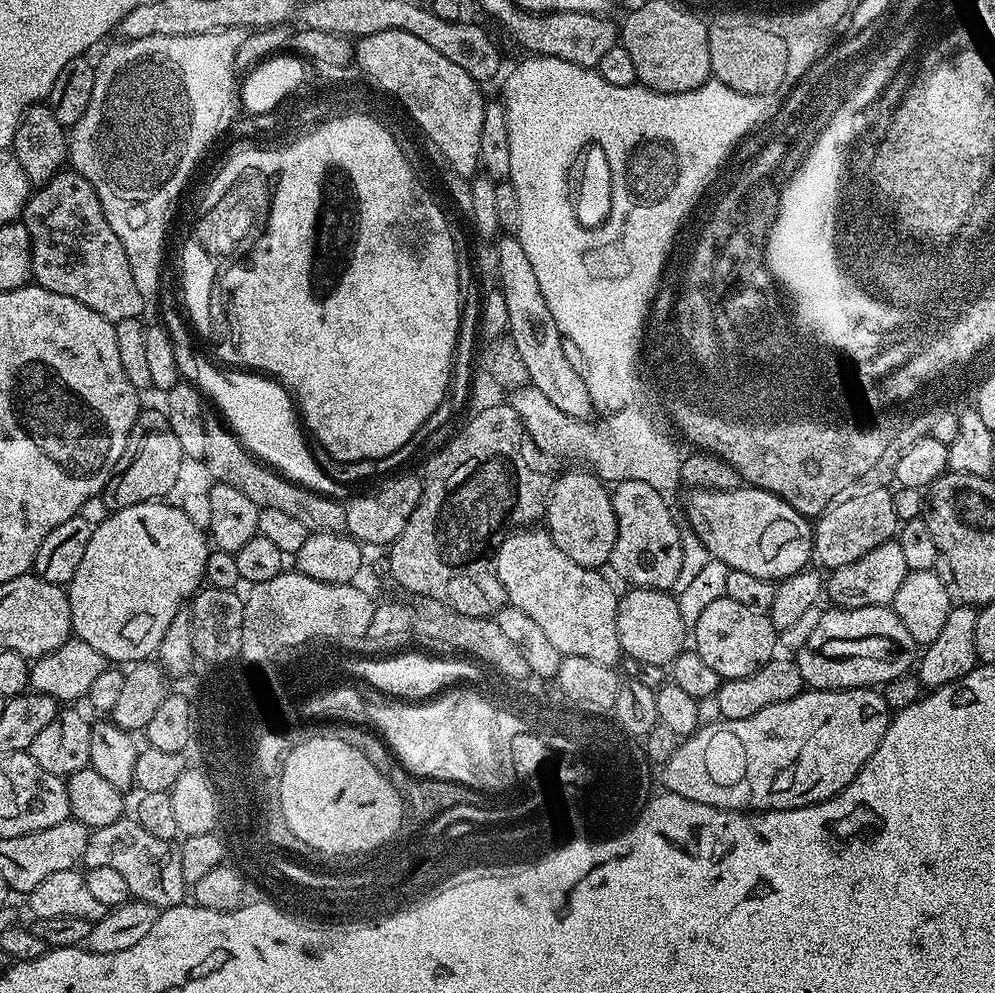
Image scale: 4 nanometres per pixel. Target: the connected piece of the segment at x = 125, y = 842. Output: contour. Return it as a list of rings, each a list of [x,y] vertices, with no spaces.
[[[121,818],[110,825],[91,829],[82,864],[85,869],[110,866],[113,870],[118,870],[126,886],[130,886],[130,897],[153,904],[157,910],[185,903],[186,885],[182,878],[179,847],[171,840],[156,838],[135,818]]]

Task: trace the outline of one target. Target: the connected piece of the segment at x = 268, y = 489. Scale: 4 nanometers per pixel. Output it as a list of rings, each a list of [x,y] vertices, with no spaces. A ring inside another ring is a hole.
[[[210,412],[205,415],[204,425],[206,426],[206,454],[203,461],[213,481],[234,486],[260,508],[281,510],[293,515],[298,522],[309,528],[309,531],[339,531],[344,527],[346,514],[341,501],[332,500],[328,496],[319,495],[295,484],[275,469],[258,461],[215,413],[212,415]]]

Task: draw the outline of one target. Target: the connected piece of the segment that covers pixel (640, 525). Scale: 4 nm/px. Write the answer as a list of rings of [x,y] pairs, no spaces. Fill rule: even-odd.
[[[632,480],[617,483],[611,493],[616,515],[616,541],[610,568],[628,586],[663,592],[675,589],[684,568],[684,544],[680,541],[680,528],[664,501],[667,500],[665,493],[654,490],[654,486],[646,482]]]

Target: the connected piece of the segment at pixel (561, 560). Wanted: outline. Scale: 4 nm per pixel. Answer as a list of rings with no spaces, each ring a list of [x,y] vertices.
[[[540,526],[509,531],[499,541],[499,544],[500,549],[496,552],[494,571],[506,590],[508,603],[518,610],[522,610],[522,614],[534,618],[534,622],[538,622],[542,634],[546,634],[546,638],[550,638],[550,642],[554,642],[561,657],[577,655],[581,658],[588,658],[591,662],[601,663],[606,667],[618,665],[619,660],[622,660],[618,642],[618,626],[616,625],[618,592],[612,589],[611,582],[603,576],[605,573],[595,568],[578,566],[578,562],[566,558],[566,554],[562,554],[562,550],[558,550],[552,535]]]

